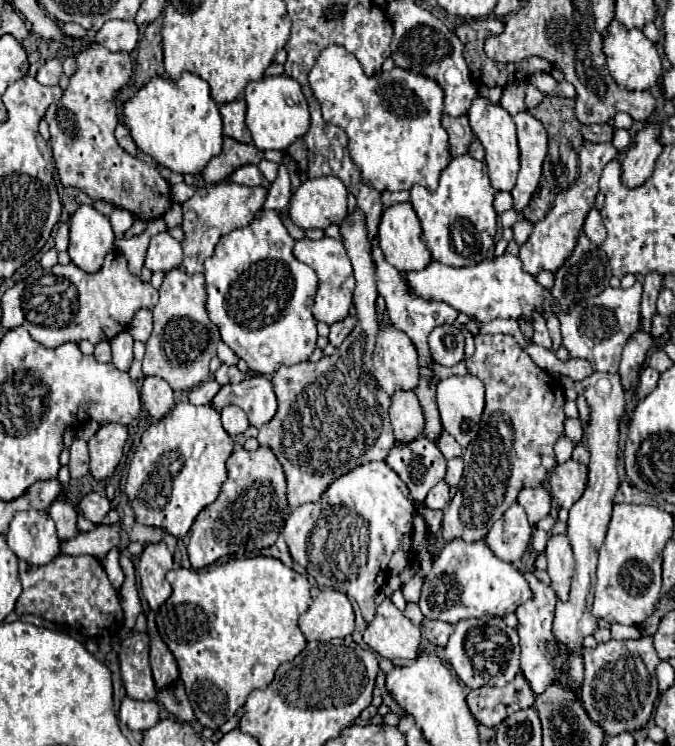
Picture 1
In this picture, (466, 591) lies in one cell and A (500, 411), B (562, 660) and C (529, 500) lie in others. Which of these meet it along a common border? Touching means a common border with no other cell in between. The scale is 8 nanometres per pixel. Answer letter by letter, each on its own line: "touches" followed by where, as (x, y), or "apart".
A: touches (464, 539)
B: touches (529, 587)
C: apart

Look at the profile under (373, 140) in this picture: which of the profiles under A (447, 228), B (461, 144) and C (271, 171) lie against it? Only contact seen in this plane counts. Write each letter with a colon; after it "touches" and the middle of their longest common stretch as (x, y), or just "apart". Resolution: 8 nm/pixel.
A: touches (437, 182)
B: touches (447, 135)
C: apart

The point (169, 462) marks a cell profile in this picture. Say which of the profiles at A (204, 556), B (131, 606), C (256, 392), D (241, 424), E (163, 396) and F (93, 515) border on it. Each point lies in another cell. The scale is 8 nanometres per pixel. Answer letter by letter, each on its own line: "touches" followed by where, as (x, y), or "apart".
A: touches (215, 498)
B: apart
C: touches (215, 409)
D: touches (223, 427)
E: touches (167, 414)
F: apart

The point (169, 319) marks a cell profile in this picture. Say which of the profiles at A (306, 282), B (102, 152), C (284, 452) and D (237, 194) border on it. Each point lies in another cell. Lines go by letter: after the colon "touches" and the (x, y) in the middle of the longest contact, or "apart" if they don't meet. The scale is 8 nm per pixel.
A: touches (206, 309)
B: apart
C: apart
D: touches (189, 273)

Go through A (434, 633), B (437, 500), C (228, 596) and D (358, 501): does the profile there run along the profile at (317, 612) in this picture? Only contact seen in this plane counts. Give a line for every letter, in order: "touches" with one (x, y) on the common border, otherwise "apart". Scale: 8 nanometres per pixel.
A: apart
B: apart
C: touches (298, 619)
D: touches (337, 589)

